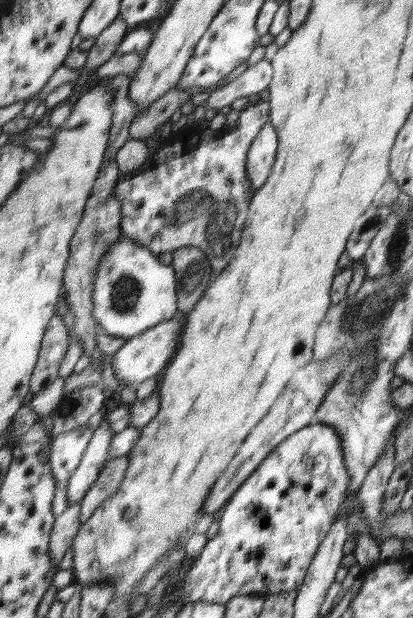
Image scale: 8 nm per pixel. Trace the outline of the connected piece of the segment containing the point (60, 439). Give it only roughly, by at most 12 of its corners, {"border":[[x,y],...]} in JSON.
{"border":[[86,424],[58,433],[49,465],[56,483],[53,512],[70,506],[68,481],[94,430]]}

